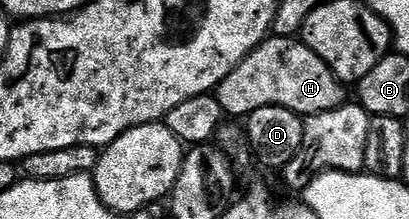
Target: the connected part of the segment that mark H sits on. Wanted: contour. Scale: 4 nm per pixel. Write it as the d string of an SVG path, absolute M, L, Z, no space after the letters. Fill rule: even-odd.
M268 36L244 61L236 64L228 76L224 76L216 91L216 106L223 115L231 114L234 120L245 119L256 112L256 108L265 106L288 108L309 116L332 112L347 105L346 90L347 87L335 76L332 68L328 68L328 64L320 60L320 56L316 56L305 41Z

